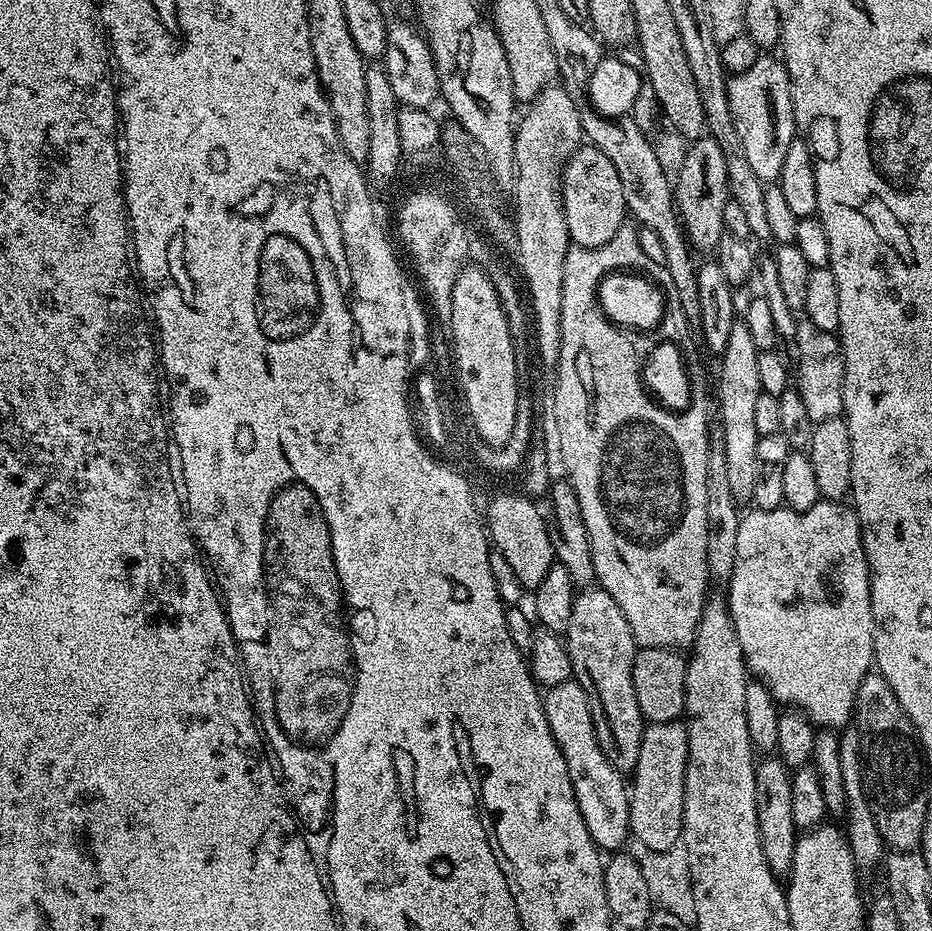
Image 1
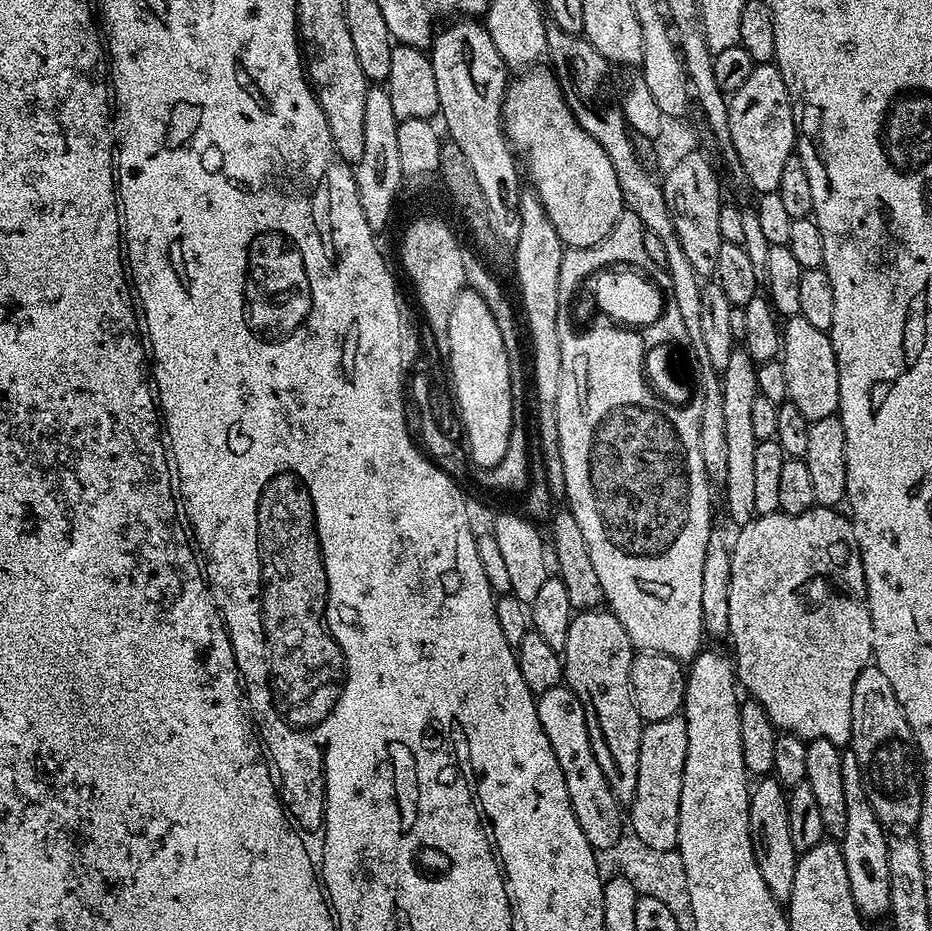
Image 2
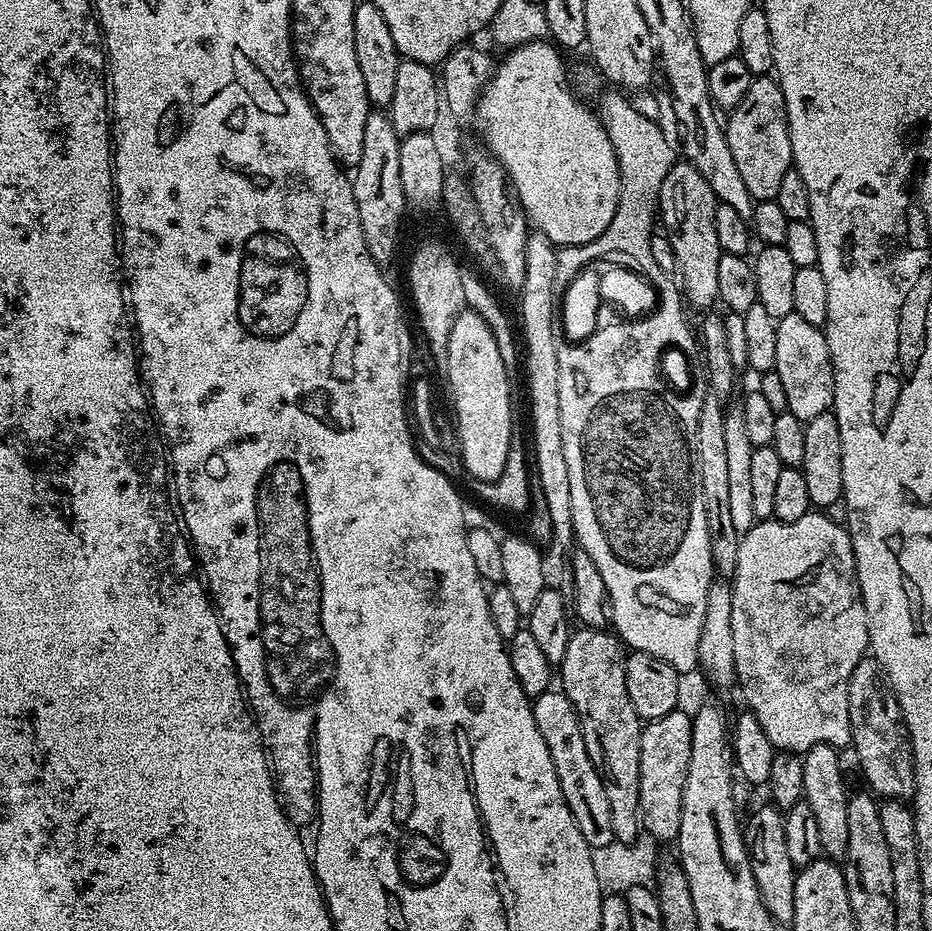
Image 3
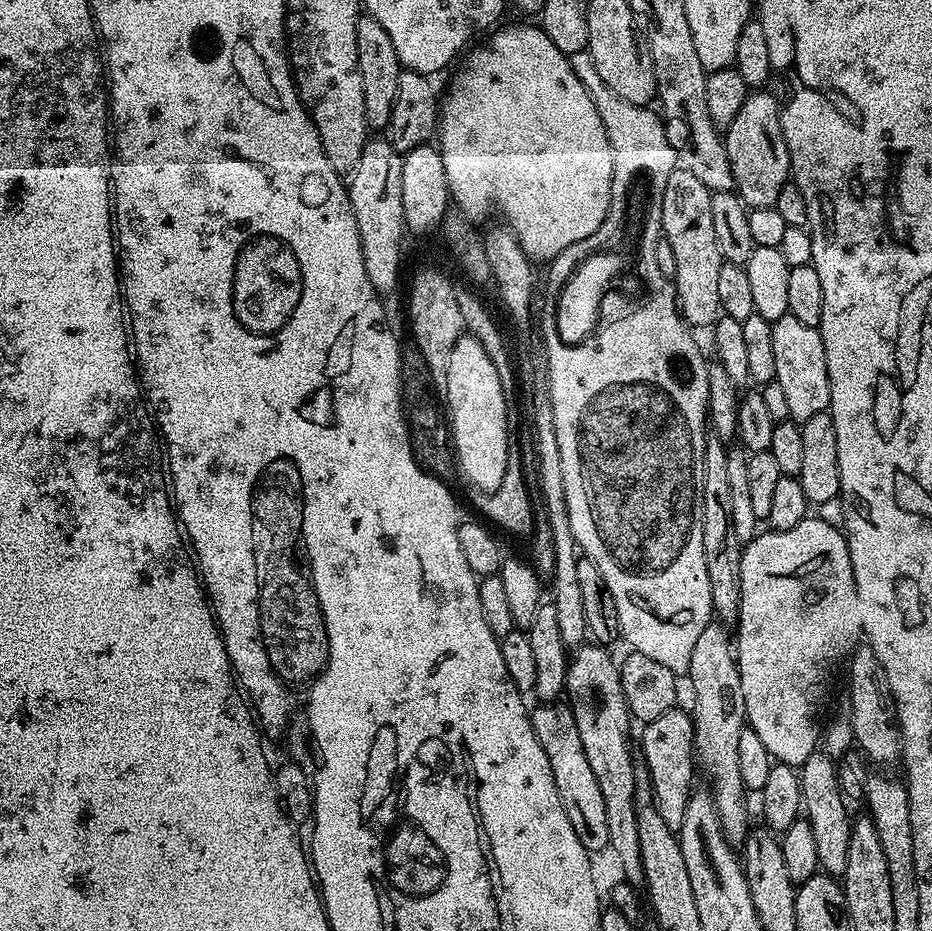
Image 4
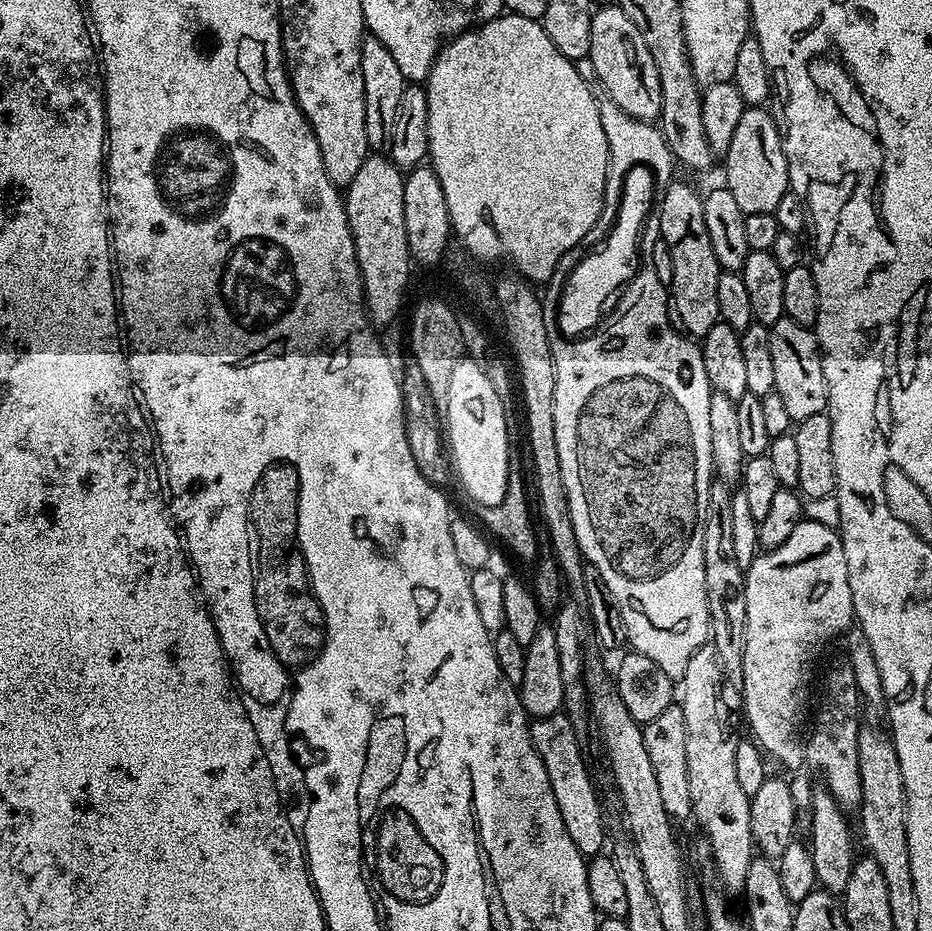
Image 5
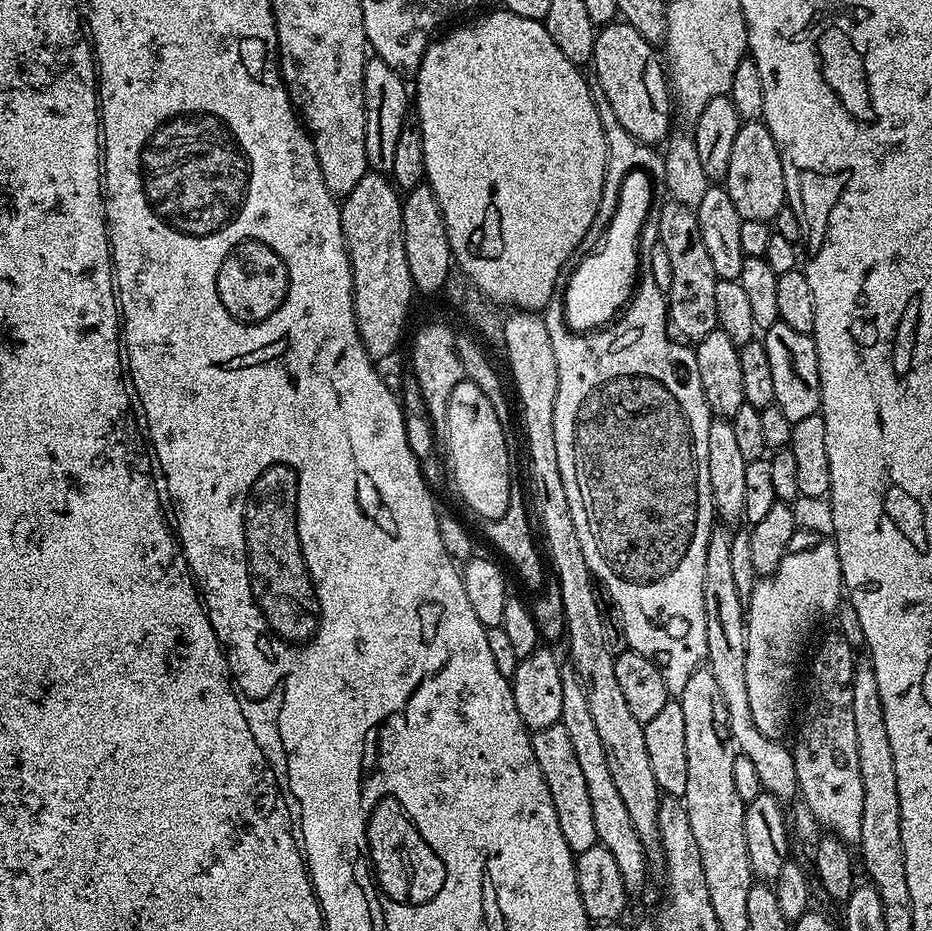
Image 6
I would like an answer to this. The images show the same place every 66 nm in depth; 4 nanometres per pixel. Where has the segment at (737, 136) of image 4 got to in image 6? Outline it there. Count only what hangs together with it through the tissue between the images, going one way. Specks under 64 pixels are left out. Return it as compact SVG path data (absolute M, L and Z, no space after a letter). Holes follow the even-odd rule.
M744 122L734 138L734 147L730 149L730 170L726 187L734 210L738 210L741 220L754 222L775 221L778 210L785 207L784 171L778 146L763 122Z

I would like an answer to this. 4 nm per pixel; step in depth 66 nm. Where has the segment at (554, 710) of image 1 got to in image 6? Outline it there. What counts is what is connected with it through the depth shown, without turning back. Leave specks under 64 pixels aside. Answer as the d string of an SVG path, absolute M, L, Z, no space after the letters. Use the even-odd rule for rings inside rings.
M559 723L538 728L531 733L531 737L534 758L538 758L538 770L542 770L546 790L550 790L550 798L554 798L554 811L558 813L558 826L562 826L562 838L566 838L566 846L570 846L574 854L590 850L598 843L594 813L590 806L590 794L586 790L586 778L574 754L570 734L566 734L566 726Z

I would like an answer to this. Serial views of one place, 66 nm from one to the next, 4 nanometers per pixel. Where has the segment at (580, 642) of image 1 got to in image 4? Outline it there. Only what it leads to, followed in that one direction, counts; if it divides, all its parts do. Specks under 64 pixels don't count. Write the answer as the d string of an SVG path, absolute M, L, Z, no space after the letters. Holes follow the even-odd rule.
M585 642L571 653L568 673L564 683L566 703L578 722L578 738L586 750L586 762L594 770L594 778L602 789L606 801L606 827L610 838L608 847L622 858L624 879L633 886L643 885L642 850L638 846L638 820L636 818L636 770L632 764L632 748L628 745L630 713L622 694L620 665L607 647L595 642Z

